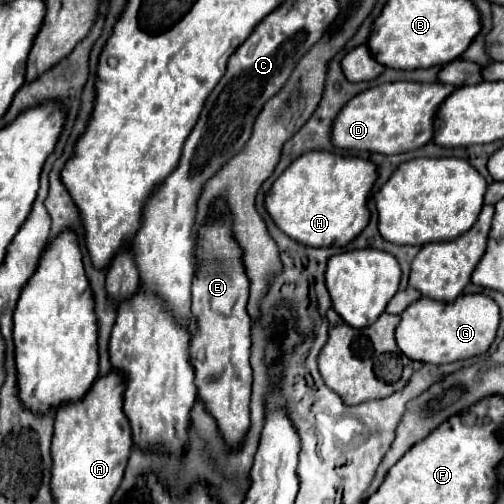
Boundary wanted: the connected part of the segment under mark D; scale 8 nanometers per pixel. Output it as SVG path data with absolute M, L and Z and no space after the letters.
M395 81L375 85L345 103L343 111L339 111L333 121L331 141L335 147L345 151L367 151L381 155L395 155L417 149L431 141L431 125L439 103L453 91L455 87L441 83Z

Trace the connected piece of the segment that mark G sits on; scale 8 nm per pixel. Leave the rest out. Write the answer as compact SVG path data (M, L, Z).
M459 295L455 301L433 301L427 297L417 299L401 313L401 323L397 325L395 337L399 349L415 361L423 363L453 363L459 359L469 359L489 349L499 327L499 307L497 303L483 295Z

